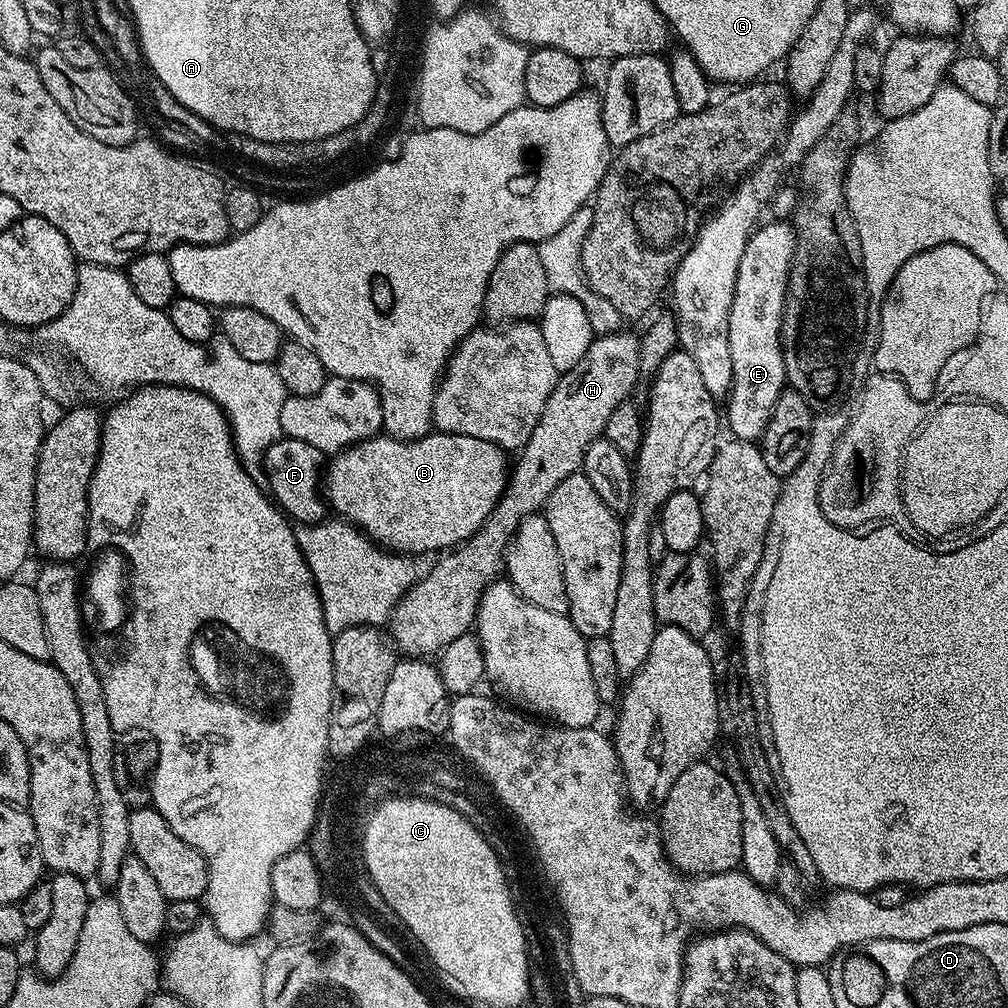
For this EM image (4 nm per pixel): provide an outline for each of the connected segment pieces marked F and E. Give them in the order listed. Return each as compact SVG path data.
M282 438L264 452L267 491L280 511L296 524L319 524L325 519L326 497L322 491L322 473L325 468L325 453L314 450L314 446L309 446L307 442Z
M761 223L742 250L738 278L734 282L734 302L730 306L730 362L734 366L732 390L726 397L726 428L737 440L759 441L770 422L778 398L786 390L784 351L780 345L780 327L788 293L788 271L796 249L796 233L791 223Z

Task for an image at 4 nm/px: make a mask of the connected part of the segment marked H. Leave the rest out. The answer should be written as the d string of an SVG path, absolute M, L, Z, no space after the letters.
M627 330L612 332L608 336L596 336L592 345L582 354L578 363L563 373L557 379L550 398L546 398L546 406L542 406L542 418L538 418L538 426L534 426L534 434L519 449L520 456L510 468L510 475L507 484L504 485L504 493L500 501L490 510L490 514L482 522L482 526L470 539L464 541L455 550L449 551L441 564L436 564L428 573L423 573L422 578L417 579L412 589L406 592L396 604L390 617L390 640L393 645L405 657L428 658L433 654L444 651L454 638L466 634L476 623L476 611L480 605L480 595L486 590L486 586L501 575L506 564L506 553L516 532L528 516L537 515L547 505L550 494L566 482L575 472L581 471L584 467L586 450L595 440L601 439L604 434L604 427L610 418L610 414L619 404L629 399L636 388L636 379L641 379L640 370L640 342L641 337Z

